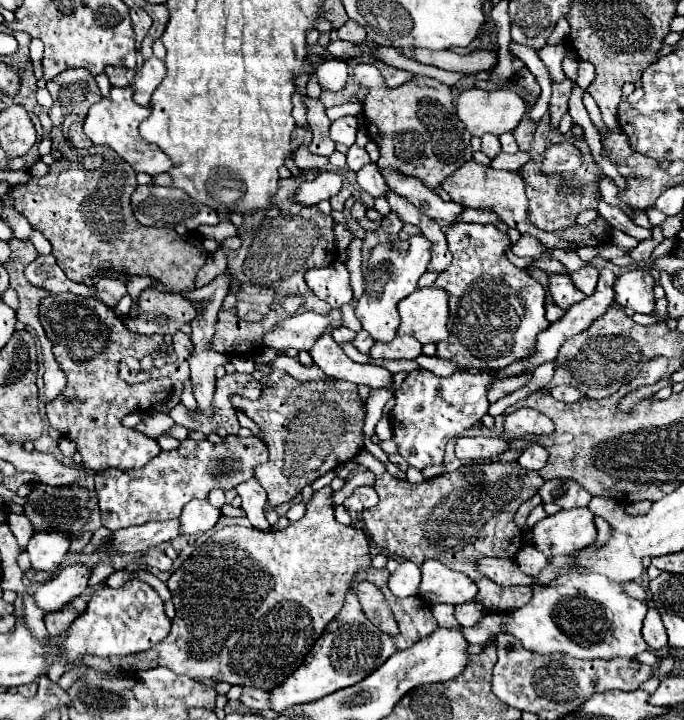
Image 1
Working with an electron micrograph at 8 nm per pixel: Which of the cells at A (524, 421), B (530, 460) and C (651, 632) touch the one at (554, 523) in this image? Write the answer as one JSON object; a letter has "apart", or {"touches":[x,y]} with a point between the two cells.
{"A":"apart","B":"apart","C":"apart"}

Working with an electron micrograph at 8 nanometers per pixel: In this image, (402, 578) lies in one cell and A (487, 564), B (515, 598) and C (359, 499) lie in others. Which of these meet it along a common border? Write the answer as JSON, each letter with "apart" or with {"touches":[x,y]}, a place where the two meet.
{"A":"apart","B":{"touches":[411,561]},"C":"apart"}

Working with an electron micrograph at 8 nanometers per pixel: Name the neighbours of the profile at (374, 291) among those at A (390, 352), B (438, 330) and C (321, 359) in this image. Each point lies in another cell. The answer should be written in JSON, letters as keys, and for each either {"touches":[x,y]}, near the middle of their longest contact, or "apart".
{"A":{"touches":[385,341]},"B":{"touches":[398,308]},"C":"apart"}

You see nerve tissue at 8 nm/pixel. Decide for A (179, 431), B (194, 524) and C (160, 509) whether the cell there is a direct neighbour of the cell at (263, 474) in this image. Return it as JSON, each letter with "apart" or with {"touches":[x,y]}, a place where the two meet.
{"A":"apart","B":"apart","C":{"touches":[265,461]}}

